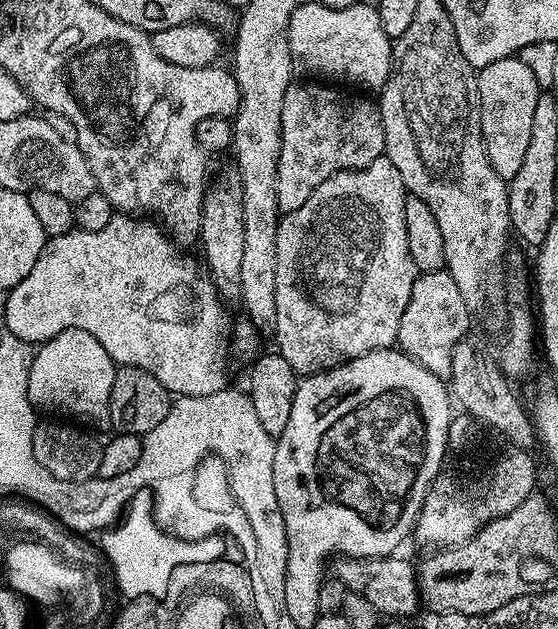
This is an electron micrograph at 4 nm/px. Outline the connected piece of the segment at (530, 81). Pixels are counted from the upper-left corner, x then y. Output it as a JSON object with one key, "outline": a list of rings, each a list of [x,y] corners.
{"outline":[[[518,56],[496,59],[488,67],[477,70],[478,106],[480,107],[480,131],[484,139],[484,151],[492,171],[509,183],[520,171],[524,154],[528,152],[528,142],[532,136],[532,118],[540,96],[540,86],[536,75]]]}

